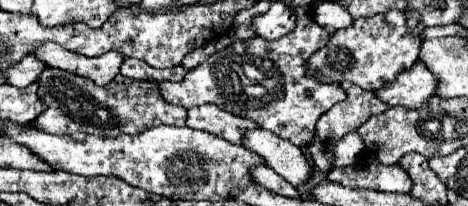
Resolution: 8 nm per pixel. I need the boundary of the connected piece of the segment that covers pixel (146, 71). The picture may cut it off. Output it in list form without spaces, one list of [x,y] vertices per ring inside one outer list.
[[[126,57],[120,65],[120,73],[130,79],[144,79],[144,81],[180,81],[186,75],[184,67],[172,67],[172,69],[156,69],[140,59]]]

